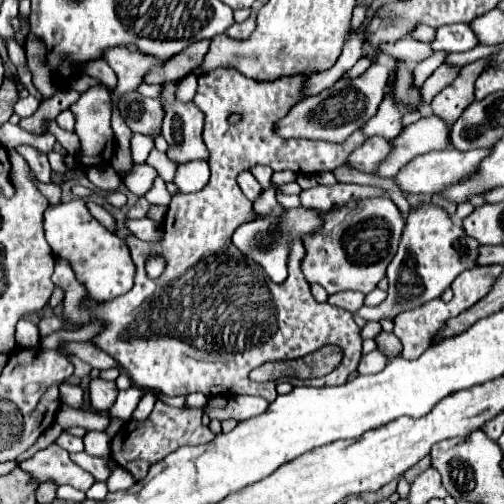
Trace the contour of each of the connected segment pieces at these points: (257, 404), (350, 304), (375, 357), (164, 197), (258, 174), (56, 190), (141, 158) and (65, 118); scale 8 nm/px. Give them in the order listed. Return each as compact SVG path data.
M234 395L230 397L230 403L222 409L207 408L204 412L209 418L220 419L248 419L254 415L260 415L268 407L268 401L264 397L254 397L254 395Z
M340 291L340 293L334 293L328 297L328 303L330 305L336 305L336 307L342 307L342 309L348 309L348 311L358 311L362 305L364 305L364 293L360 291Z
M370 351L368 355L364 355L362 357L362 363L358 365L358 371L360 371L360 375L370 375L370 373L378 373L378 371L382 371L384 369L384 365L386 365L386 357L380 353L380 351Z
M156 177L152 189L150 189L144 197L146 197L152 205L164 205L164 207L168 207L168 205L170 205L170 199L172 199L172 193L166 189L166 183L164 183L160 177Z
M258 165L256 169L252 169L252 175L260 181L260 185L266 189L266 187L274 187L274 183L272 183L272 169L270 167L266 167L266 165Z
M36 183L36 185L40 185L40 193L44 193L44 197L50 201L50 205L58 205L62 201L60 199L62 191L58 185L54 185L54 183Z
M132 135L132 141L130 141L130 157L132 157L132 167L146 163L148 153L152 151L152 147L154 147L152 137Z
M66 109L66 111L62 111L62 113L56 117L56 123L58 123L64 131L74 131L74 123L76 123L76 119L74 119L72 111Z

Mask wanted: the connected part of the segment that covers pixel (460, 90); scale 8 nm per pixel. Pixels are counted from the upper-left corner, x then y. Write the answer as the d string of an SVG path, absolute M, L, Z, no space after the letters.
M478 59L474 63L464 65L460 75L456 77L456 81L452 85L444 87L432 99L432 111L438 117L446 119L448 123L454 123L456 117L460 117L460 113L474 101L472 91L474 91L474 81L476 79L472 79L472 75L480 75L486 65L488 65L488 59Z

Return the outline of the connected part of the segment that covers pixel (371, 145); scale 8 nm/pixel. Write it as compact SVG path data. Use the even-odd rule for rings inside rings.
M368 137L364 141L364 145L352 153L352 157L348 159L348 165L356 167L364 173L374 173L376 165L388 155L388 149L390 149L390 145L388 145L386 139Z

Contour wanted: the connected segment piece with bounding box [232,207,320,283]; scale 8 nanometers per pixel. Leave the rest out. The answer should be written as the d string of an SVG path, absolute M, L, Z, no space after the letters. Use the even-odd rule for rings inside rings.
M286 209L286 217L260 217L260 221L250 221L240 225L234 235L232 235L232 243L246 255L252 257L258 265L262 265L262 269L268 273L268 277L276 283L282 283L284 277L288 275L286 271L286 257L288 257L288 241L292 241L292 237L300 239L306 233L314 233L320 225L320 213L316 213L314 209Z

